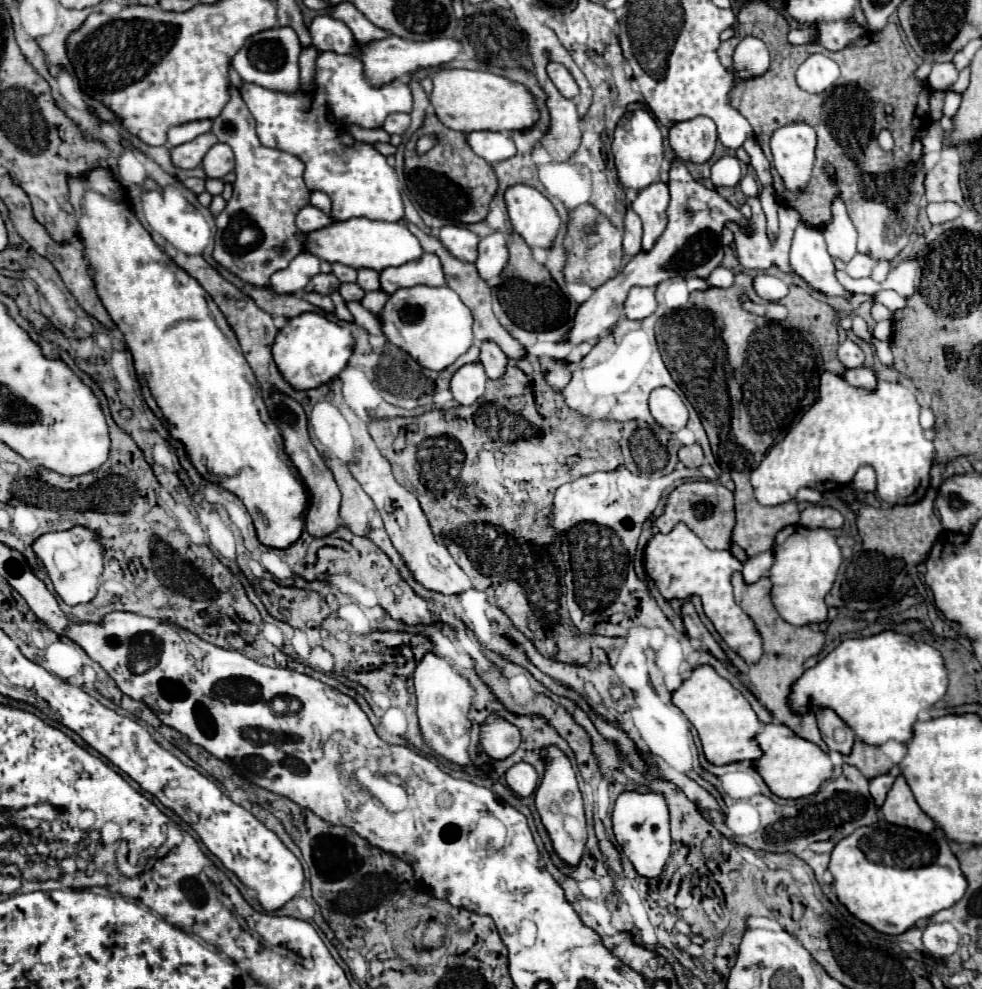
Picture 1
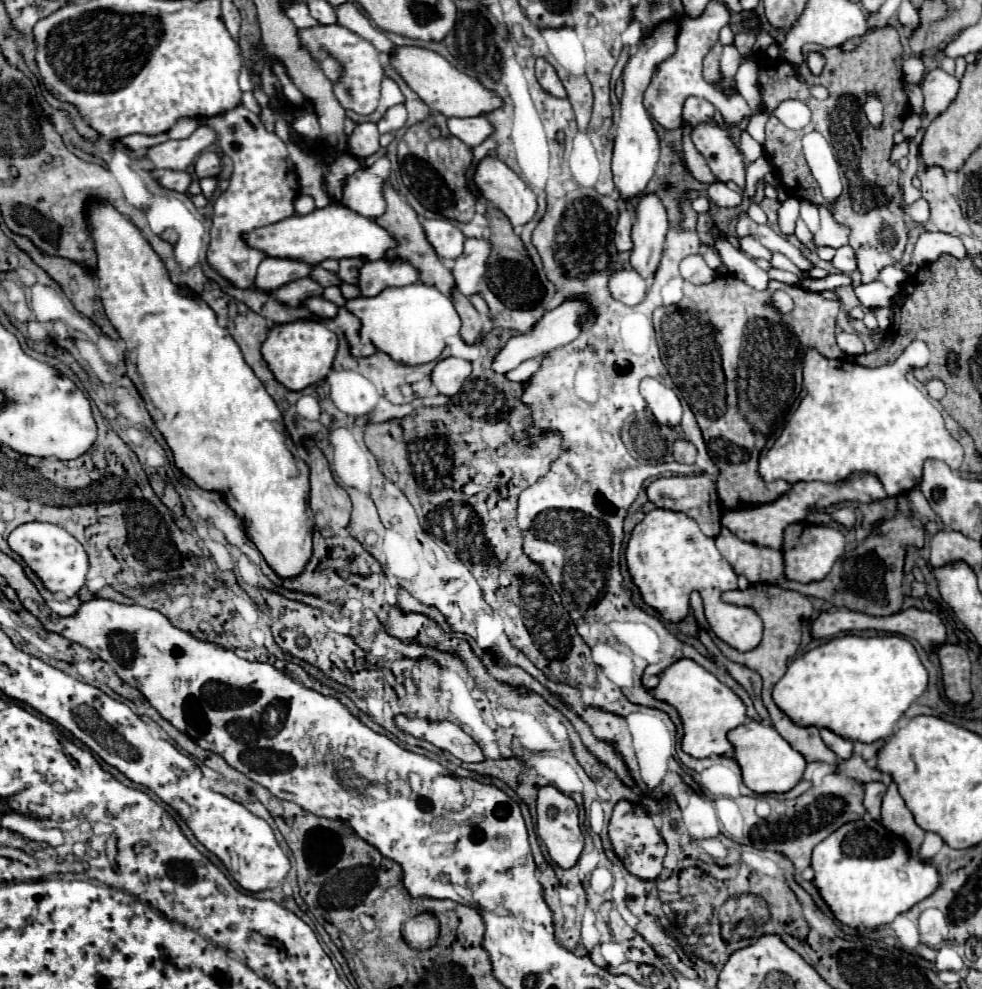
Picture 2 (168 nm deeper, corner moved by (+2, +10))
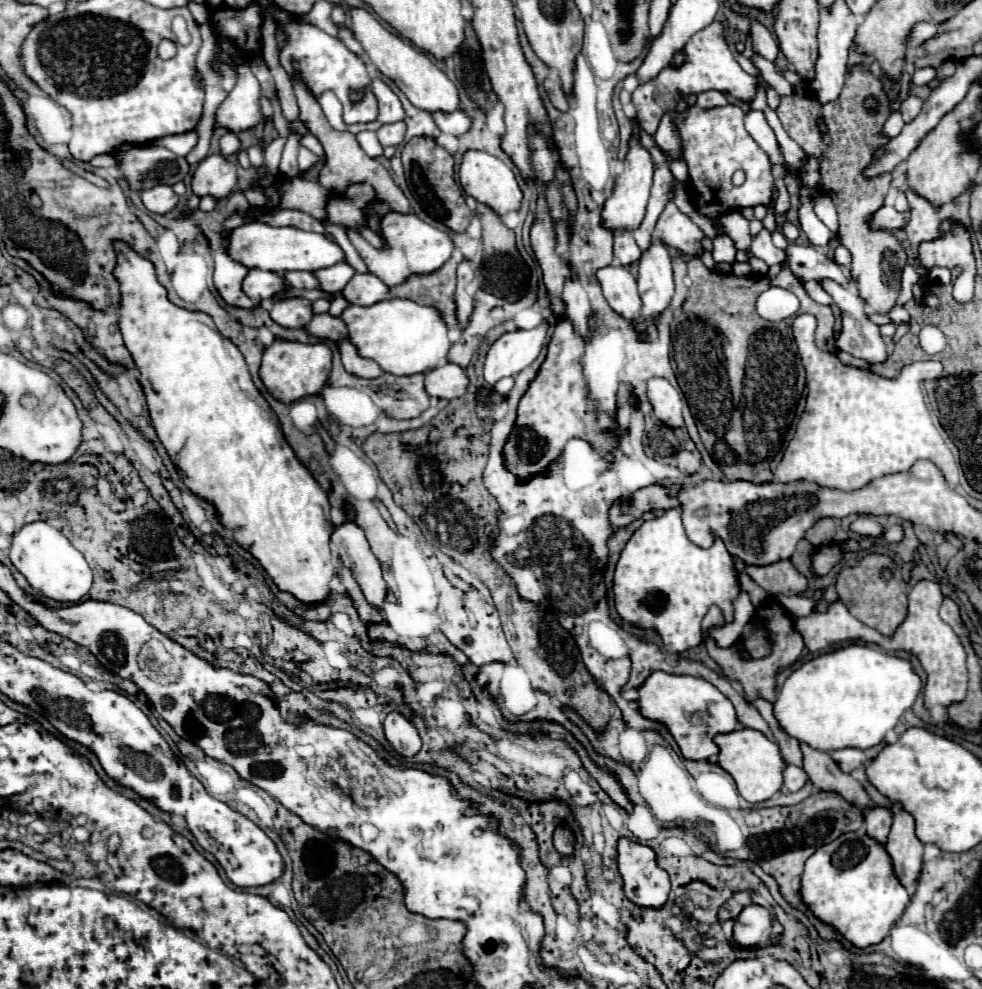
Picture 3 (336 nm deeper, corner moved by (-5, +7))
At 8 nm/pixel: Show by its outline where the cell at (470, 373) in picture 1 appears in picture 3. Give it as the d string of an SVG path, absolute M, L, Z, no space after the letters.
M446 363L442 367L436 367L426 373L424 377L424 389L430 397L438 399L456 399L466 393L468 377L462 367L454 363Z

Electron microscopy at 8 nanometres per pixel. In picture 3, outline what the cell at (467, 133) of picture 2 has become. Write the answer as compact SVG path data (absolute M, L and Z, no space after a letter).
M432 111L434 123L438 125L440 131L446 131L454 137L466 133L472 125L472 121L462 113L462 111L452 111L452 113L444 113L444 111Z

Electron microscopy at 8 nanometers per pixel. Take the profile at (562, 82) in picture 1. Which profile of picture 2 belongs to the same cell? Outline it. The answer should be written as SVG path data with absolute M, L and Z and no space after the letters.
M539 58L537 60L537 68L535 68L535 74L537 74L537 80L539 84L553 96L559 96L559 98L567 98L567 90L563 88L555 68L545 60L545 58Z

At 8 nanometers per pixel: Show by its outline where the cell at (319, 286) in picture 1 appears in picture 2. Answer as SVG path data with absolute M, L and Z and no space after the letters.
M309 276L289 282L287 286L281 286L279 290L275 290L275 296L281 302L287 302L289 306L297 306L299 302L305 302L305 298L315 296L315 294L323 294L323 286Z

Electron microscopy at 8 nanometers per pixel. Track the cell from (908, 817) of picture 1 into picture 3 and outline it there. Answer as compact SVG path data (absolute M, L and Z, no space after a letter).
M896 807L886 851L892 859L892 869L904 887L912 887L920 877L922 849L924 845L914 833L914 819L904 809Z

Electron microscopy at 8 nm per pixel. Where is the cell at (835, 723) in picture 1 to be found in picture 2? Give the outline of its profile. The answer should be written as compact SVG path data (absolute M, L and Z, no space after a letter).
M823 728L823 730L821 730L821 738L823 738L823 742L825 742L839 758L849 758L849 756L851 756L851 752L853 752L853 742L851 742L851 740L847 740L847 738L831 732L829 728Z

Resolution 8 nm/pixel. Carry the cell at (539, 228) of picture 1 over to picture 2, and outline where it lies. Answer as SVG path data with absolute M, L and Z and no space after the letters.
M491 156L483 158L475 172L475 182L483 196L493 202L513 226L523 226L533 220L537 212L537 196L521 176L501 160Z

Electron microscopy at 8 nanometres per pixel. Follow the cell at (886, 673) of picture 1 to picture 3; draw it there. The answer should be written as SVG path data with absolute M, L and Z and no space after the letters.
M854 643L800 665L780 687L774 715L790 737L812 749L868 749L882 743L884 735L896 727L900 715L912 707L920 689L922 681L908 661Z

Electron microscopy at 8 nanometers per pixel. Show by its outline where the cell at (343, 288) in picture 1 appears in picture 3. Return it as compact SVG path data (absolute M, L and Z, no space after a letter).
M286 271L282 273L282 279L286 281L288 287L298 287L298 289L316 289L318 281L310 271Z

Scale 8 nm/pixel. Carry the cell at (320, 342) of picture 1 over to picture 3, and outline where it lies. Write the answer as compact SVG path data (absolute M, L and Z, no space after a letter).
M274 341L262 357L260 365L260 379L268 393L278 399L280 403L294 403L308 395L318 395L320 389L326 385L326 379L332 369L332 351L326 343L302 345L294 341Z

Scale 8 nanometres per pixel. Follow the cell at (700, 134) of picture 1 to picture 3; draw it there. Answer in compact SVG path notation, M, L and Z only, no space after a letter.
M704 91L704 93L698 95L698 101L696 101L696 105L704 107L704 109L726 105L726 103L728 103L728 97L722 91Z

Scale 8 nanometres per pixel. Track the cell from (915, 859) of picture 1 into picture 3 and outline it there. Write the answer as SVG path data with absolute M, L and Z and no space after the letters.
M844 833L830 845L818 849L818 853L806 861L800 881L802 901L814 917L834 927L858 949L880 943L910 901L910 893L890 869L890 857L884 845L878 845L878 841L866 833Z

